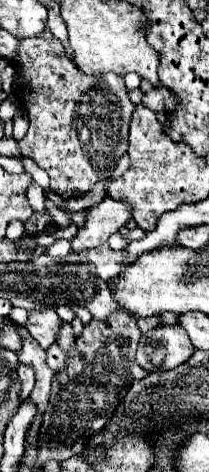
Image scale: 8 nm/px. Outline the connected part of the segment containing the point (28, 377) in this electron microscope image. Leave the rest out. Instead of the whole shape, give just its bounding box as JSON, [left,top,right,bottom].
[18,364,34,400]

